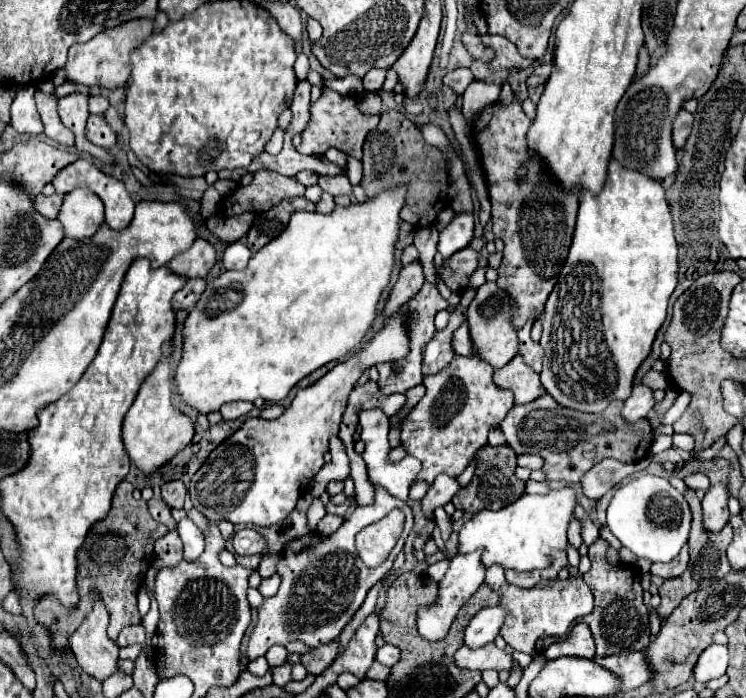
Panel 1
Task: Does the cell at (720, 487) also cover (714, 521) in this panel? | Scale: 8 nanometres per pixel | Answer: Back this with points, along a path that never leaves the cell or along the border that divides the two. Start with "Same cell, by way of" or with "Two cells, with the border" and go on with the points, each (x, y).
Same cell, by way of (714, 504)

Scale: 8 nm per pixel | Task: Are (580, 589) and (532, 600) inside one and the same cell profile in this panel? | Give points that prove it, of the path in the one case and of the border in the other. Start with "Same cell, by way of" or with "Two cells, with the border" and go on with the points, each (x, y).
Same cell, by way of (580, 600)

